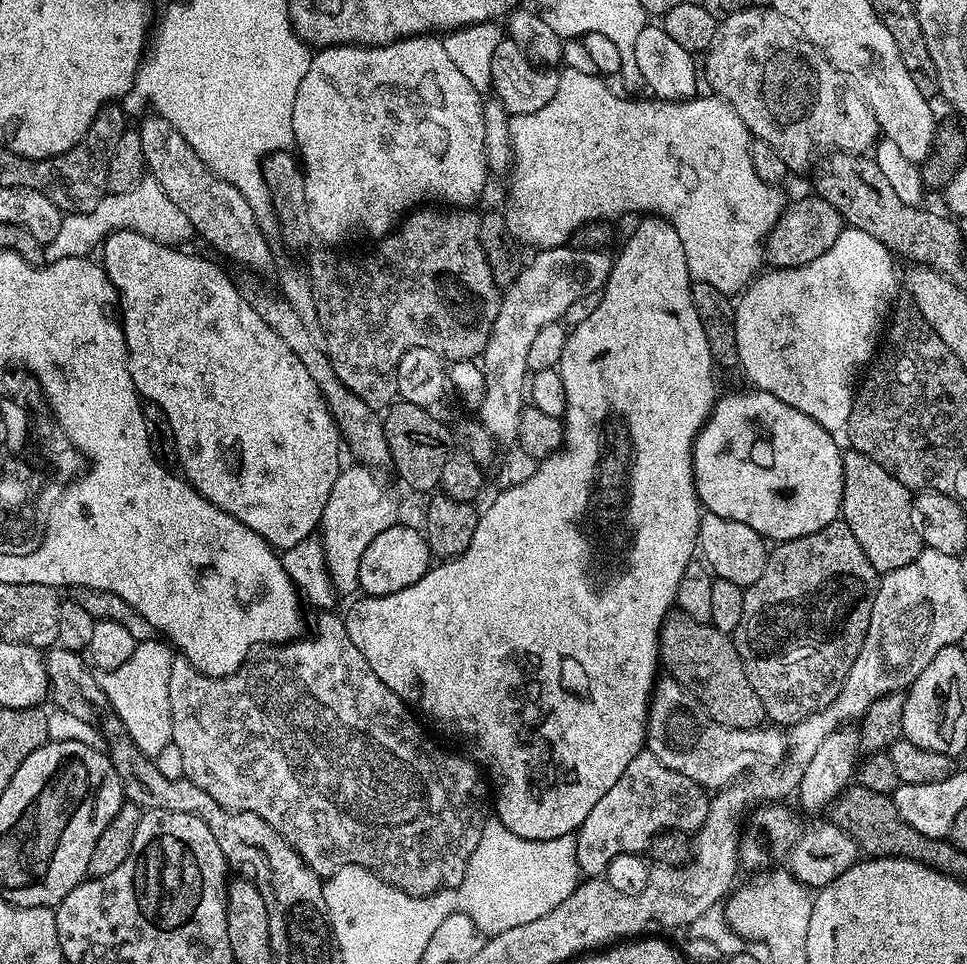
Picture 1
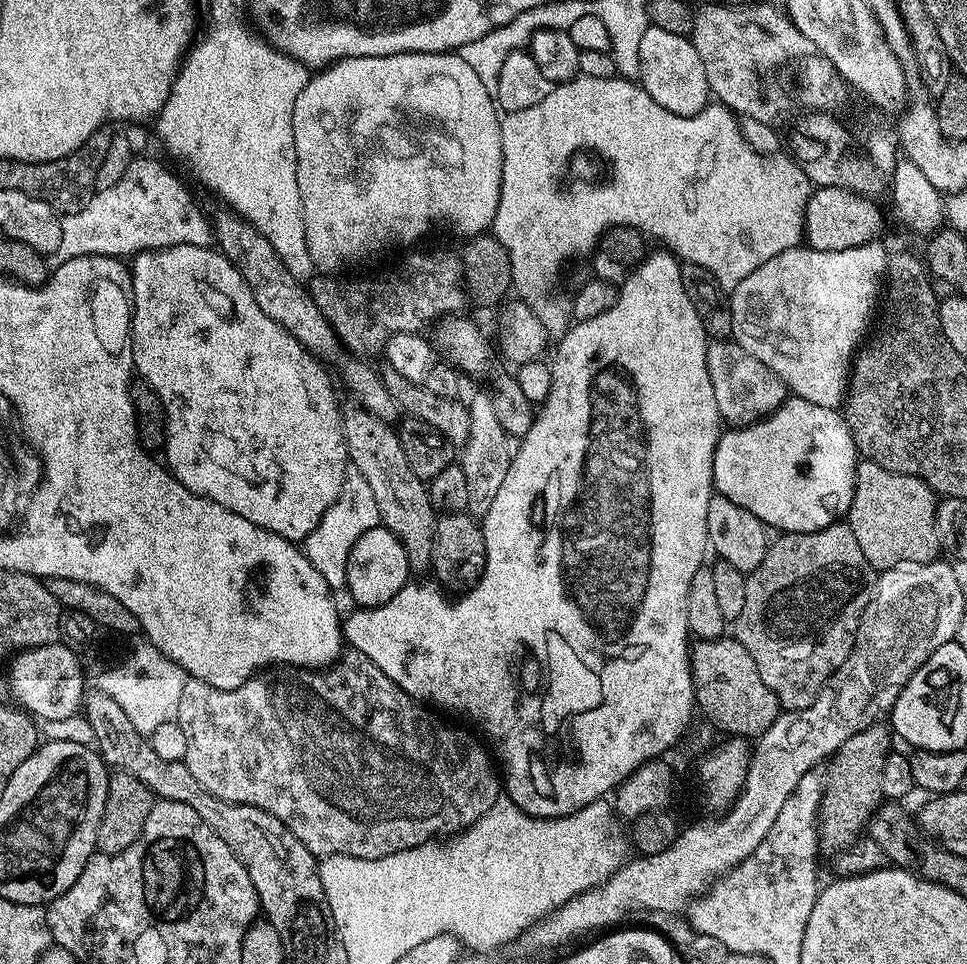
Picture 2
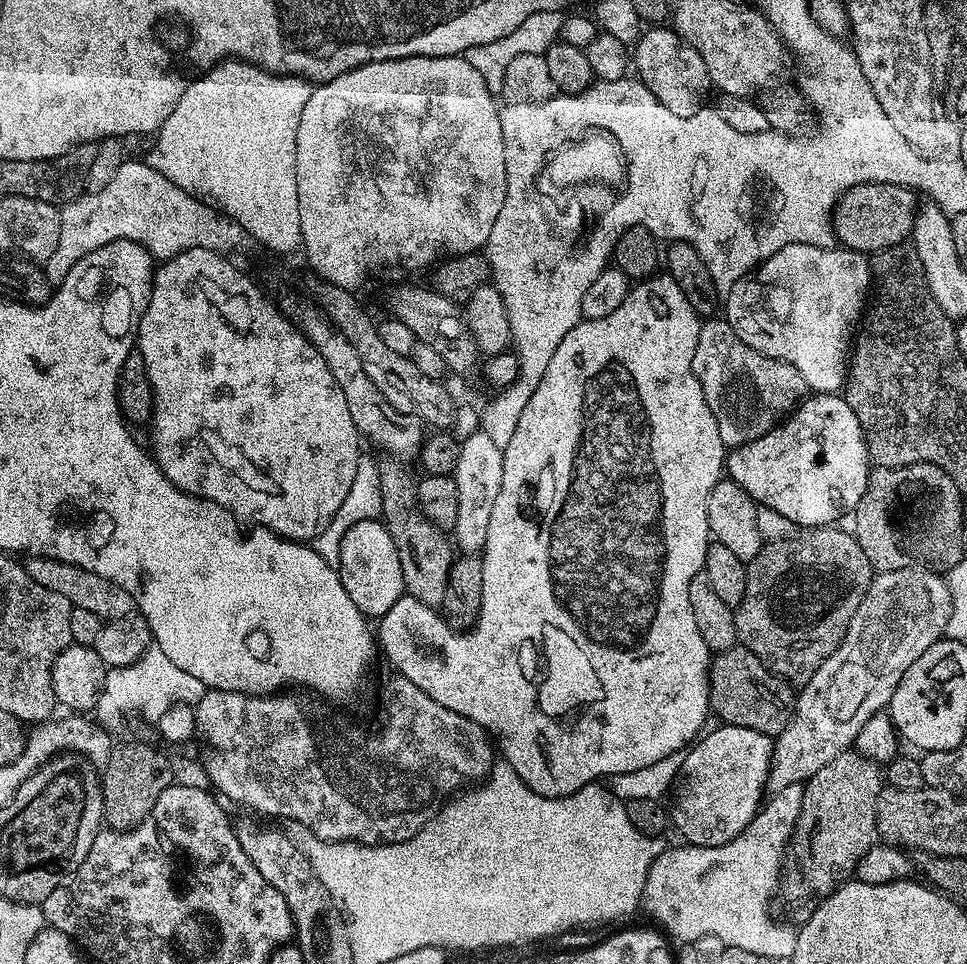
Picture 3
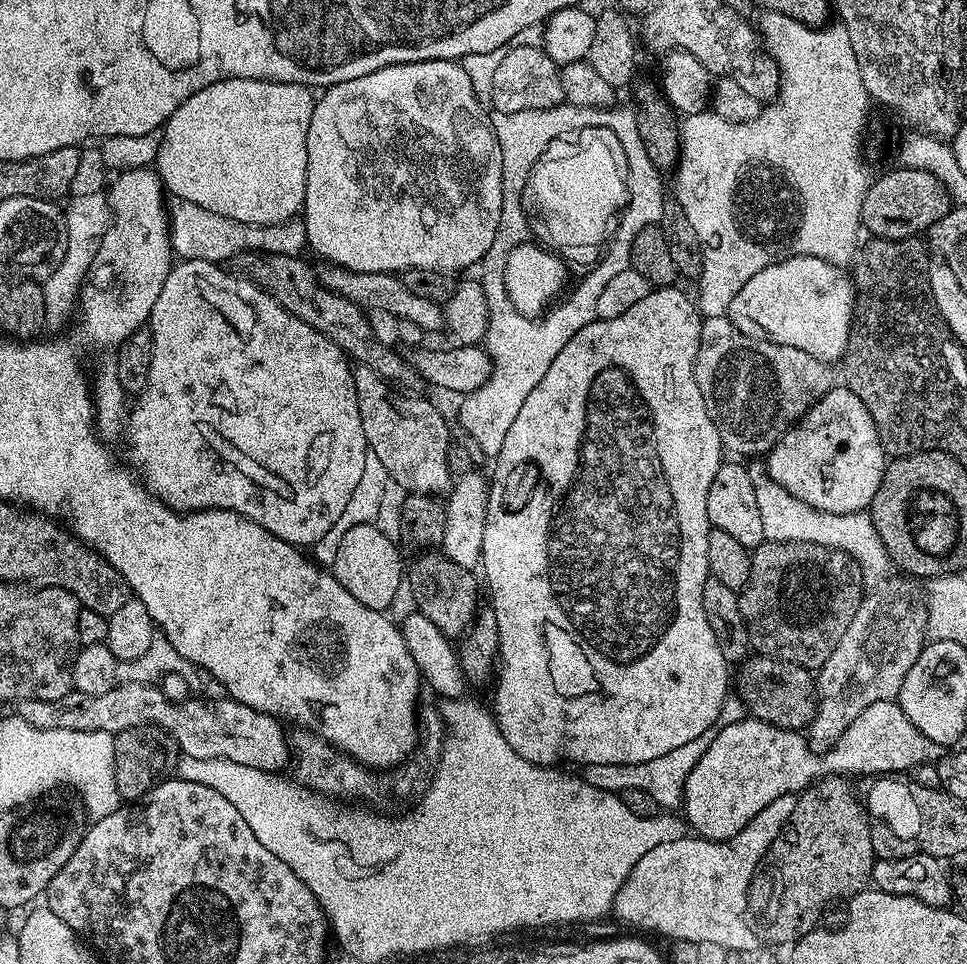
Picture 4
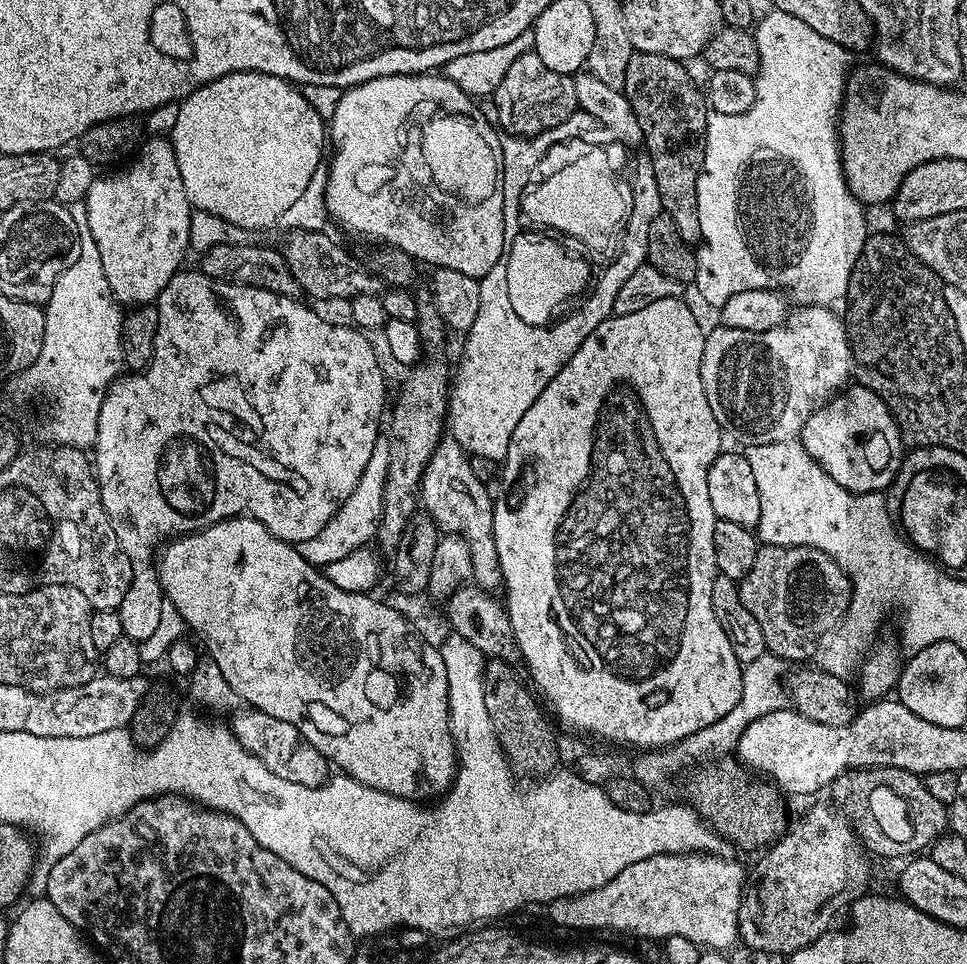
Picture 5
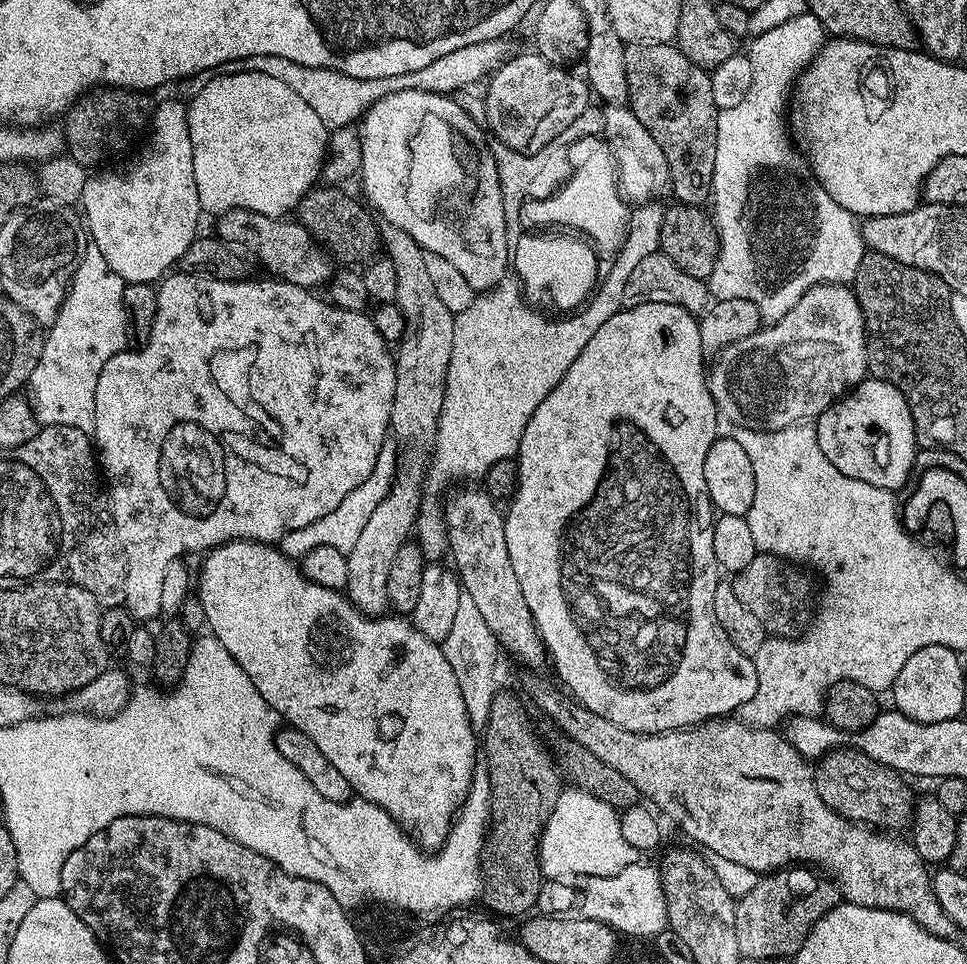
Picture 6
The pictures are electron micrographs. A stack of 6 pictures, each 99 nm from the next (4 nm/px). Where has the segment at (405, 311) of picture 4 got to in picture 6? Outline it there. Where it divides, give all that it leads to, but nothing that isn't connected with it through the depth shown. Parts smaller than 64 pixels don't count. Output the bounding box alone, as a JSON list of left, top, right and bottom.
[215,210,334,290]

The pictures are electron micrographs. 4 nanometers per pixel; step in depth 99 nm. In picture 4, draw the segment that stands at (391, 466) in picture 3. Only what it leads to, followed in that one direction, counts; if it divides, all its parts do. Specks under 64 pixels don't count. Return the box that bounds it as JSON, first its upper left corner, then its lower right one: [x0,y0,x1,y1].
[406,550,478,638]

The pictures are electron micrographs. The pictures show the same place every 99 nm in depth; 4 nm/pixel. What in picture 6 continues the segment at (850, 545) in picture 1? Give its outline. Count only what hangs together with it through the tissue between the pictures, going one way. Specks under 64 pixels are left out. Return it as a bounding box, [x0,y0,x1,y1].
[730,552,818,638]

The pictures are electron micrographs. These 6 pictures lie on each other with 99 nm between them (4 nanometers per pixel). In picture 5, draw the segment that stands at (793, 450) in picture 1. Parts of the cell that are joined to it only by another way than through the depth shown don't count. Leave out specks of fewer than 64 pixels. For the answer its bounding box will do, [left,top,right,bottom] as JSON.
[798,386,902,492]

